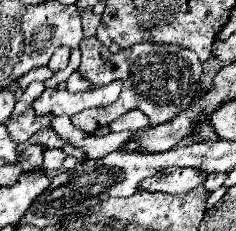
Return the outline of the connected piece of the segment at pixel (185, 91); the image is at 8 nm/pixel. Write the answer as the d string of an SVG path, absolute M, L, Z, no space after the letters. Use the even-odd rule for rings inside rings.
M90 36L80 42L80 52L82 62L78 72L93 83L91 89L99 88L103 81L120 78L124 88L120 98L110 106L134 106L152 120L152 126L170 122L174 116L178 116L178 112L190 106L196 92L200 90L198 80L202 74L202 62L198 60L196 52L180 46L142 42L112 54L108 48L104 48L104 44L100 44L96 36Z

